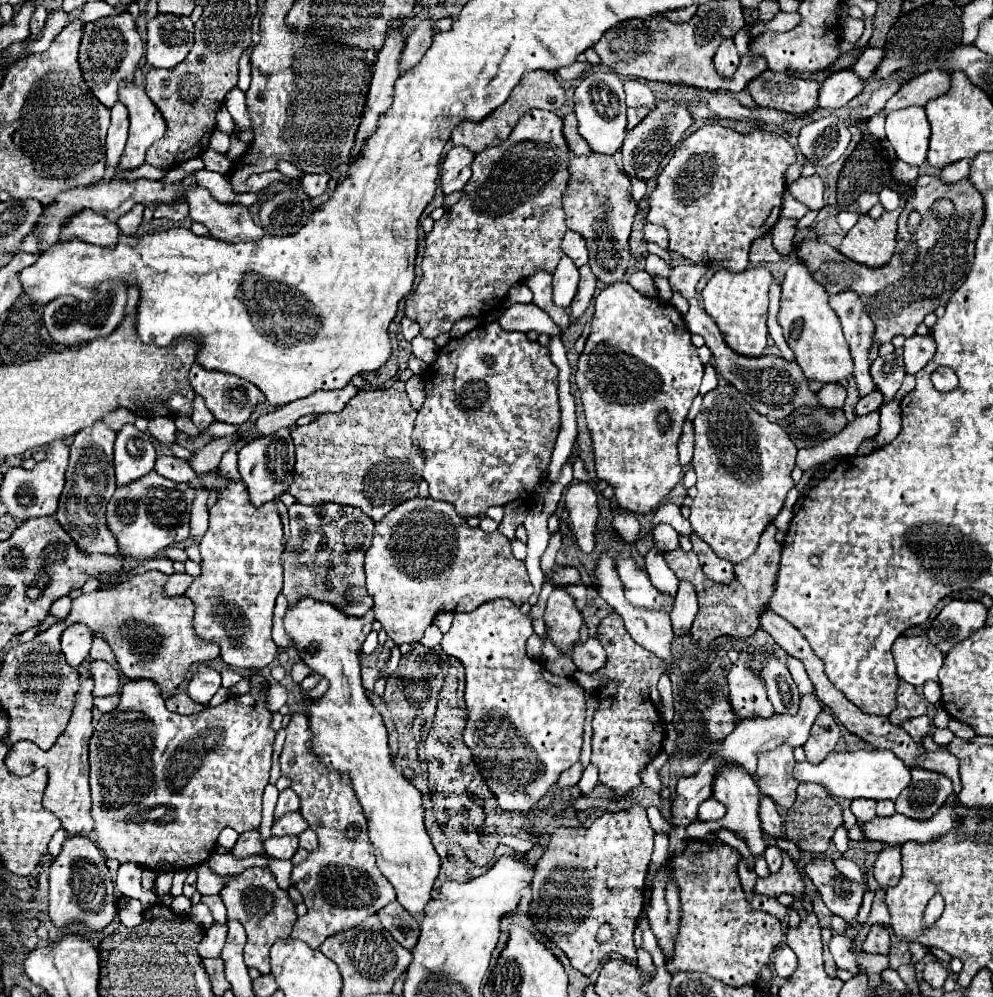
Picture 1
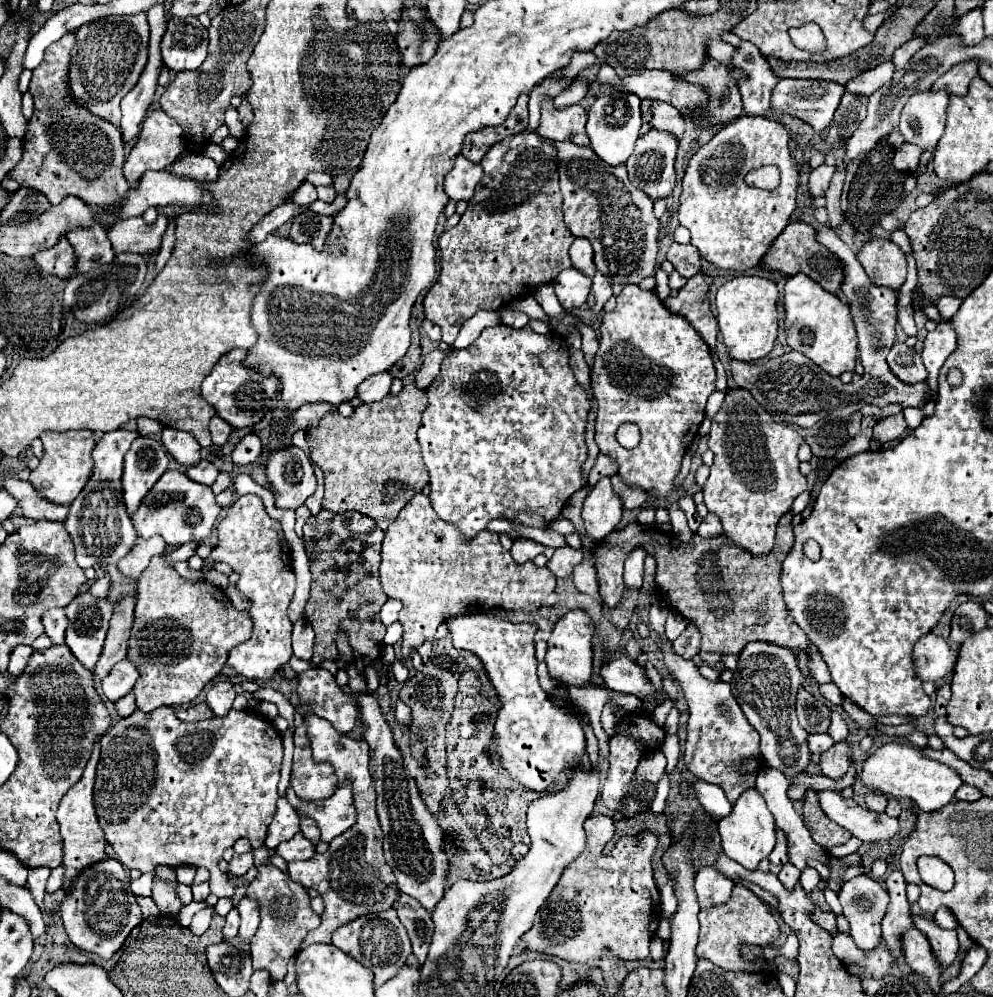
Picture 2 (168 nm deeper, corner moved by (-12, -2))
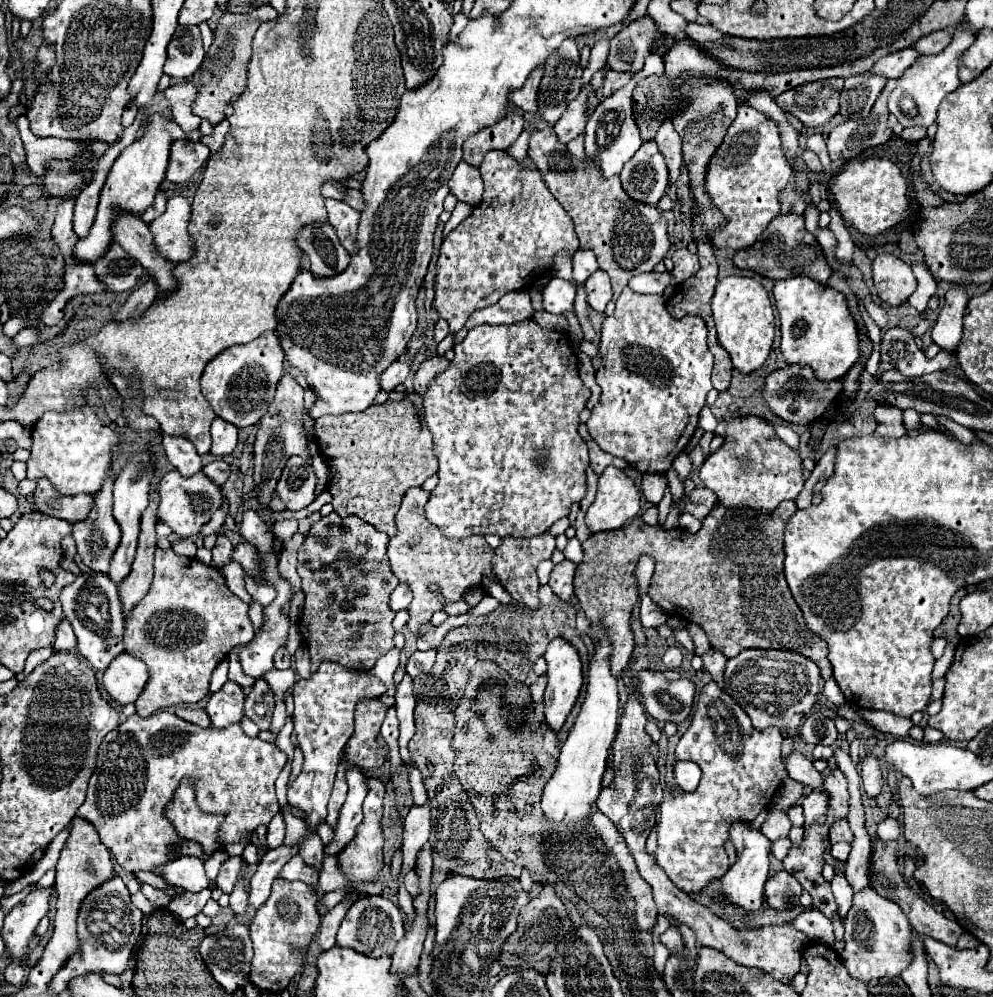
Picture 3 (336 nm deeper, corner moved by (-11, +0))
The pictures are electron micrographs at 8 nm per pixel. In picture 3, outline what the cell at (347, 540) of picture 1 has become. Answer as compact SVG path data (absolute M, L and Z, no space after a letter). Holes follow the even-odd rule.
M330 513L312 525L308 537L298 549L298 575L302 579L302 591L306 595L304 609L298 621L300 633L304 635L304 645L310 651L312 671L318 671L322 661L338 661L350 669L366 669L370 671L376 659L388 653L394 647L394 629L392 621L396 611L390 609L390 593L398 587L398 579L394 577L386 547L390 537L386 533L376 531L366 521L350 515L346 519Z

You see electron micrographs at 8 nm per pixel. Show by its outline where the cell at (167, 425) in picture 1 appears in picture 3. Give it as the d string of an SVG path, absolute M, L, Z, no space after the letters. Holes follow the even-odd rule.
M164 435L162 445L164 445L164 451L166 451L170 463L182 477L190 477L202 469L200 455L196 453L194 445L188 439Z

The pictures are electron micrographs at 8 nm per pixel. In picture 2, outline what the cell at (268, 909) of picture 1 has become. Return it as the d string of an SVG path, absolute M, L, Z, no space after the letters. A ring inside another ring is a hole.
M271 863L259 867L259 875L247 887L245 897L257 899L259 913L261 913L261 925L257 929L257 935L253 935L253 939L251 939L253 969L267 969L271 973L271 979L279 981L285 977L289 959L299 951L299 945L305 939L305 935L311 929L319 927L319 915L313 913L305 887L291 881L291 877L287 873L279 871Z

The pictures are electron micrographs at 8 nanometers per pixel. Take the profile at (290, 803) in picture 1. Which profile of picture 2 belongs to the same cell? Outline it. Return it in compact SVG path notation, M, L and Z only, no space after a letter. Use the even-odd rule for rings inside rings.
M345 785L343 789L337 789L331 797L325 801L313 801L307 803L303 799L297 799L295 791L289 787L287 801L295 805L297 813L313 819L321 831L321 841L329 843L335 835L341 835L355 823L355 807L351 799L351 789Z

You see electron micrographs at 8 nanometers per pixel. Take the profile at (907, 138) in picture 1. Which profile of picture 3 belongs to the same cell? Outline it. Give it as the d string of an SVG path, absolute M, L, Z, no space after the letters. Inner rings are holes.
M958 31L952 39L952 43L938 55L930 55L930 57L918 57L918 61L914 65L910 65L910 69L906 69L906 73L902 73L902 77L898 77L898 85L896 89L892 89L890 97L888 97L888 109L892 115L896 115L896 119L904 125L904 127L914 127L914 125L924 125L930 127L936 121L936 113L938 107L942 103L942 99L958 89L960 81L958 81L958 61L962 57L962 53L974 43L972 33L966 31Z

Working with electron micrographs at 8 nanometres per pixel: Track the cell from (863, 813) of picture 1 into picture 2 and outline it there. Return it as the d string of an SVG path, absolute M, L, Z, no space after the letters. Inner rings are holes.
M867 791L865 793L865 805L867 805L869 811L883 813L885 807L887 807L887 797L881 795L881 793L875 793L875 791Z

